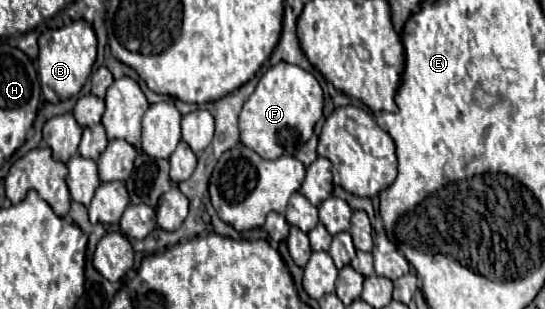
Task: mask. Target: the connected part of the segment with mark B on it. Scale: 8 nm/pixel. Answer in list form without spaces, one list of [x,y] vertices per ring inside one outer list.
[[[74,21],[62,29],[46,31],[38,39],[40,55],[38,55],[38,77],[42,85],[42,95],[48,103],[54,103],[54,95],[64,101],[84,87],[92,65],[96,61],[96,35],[86,21]]]

